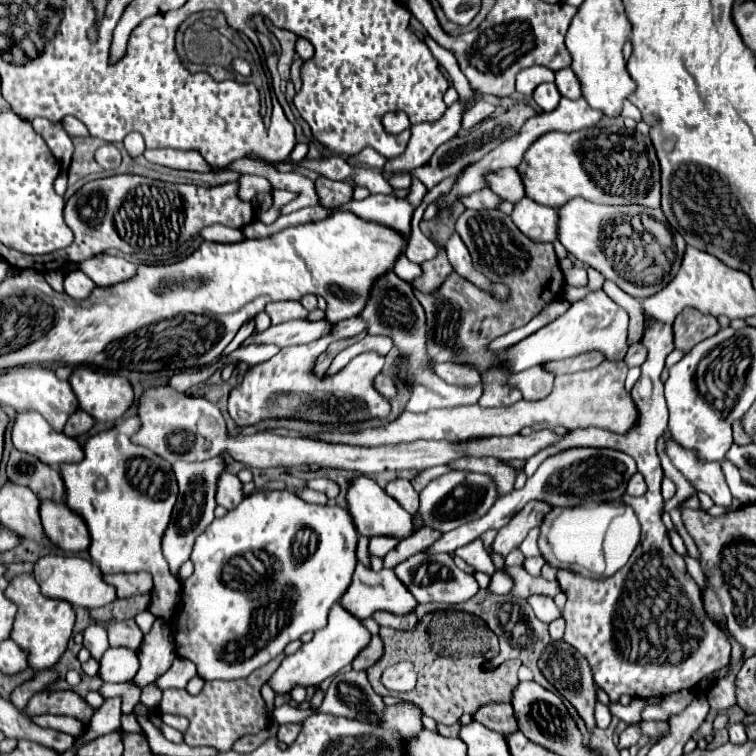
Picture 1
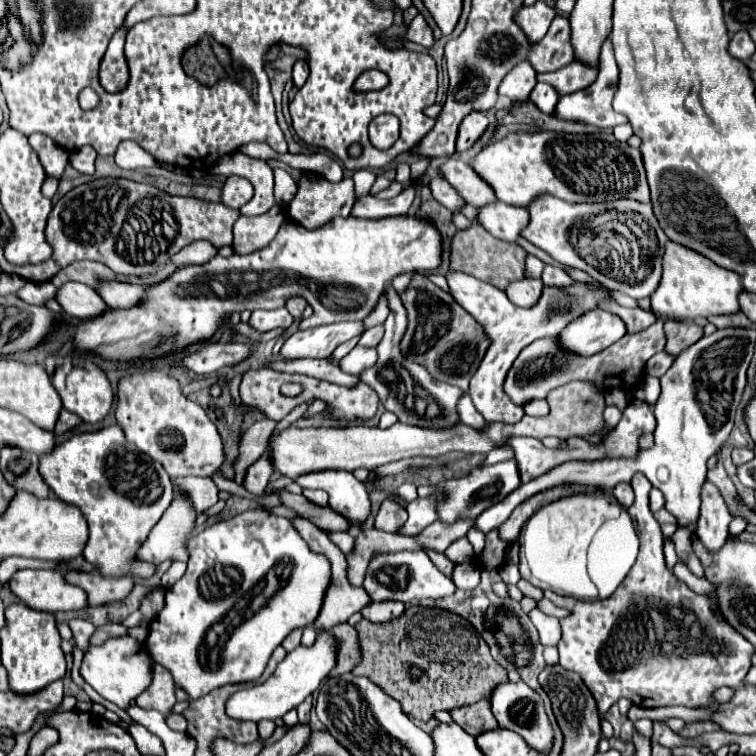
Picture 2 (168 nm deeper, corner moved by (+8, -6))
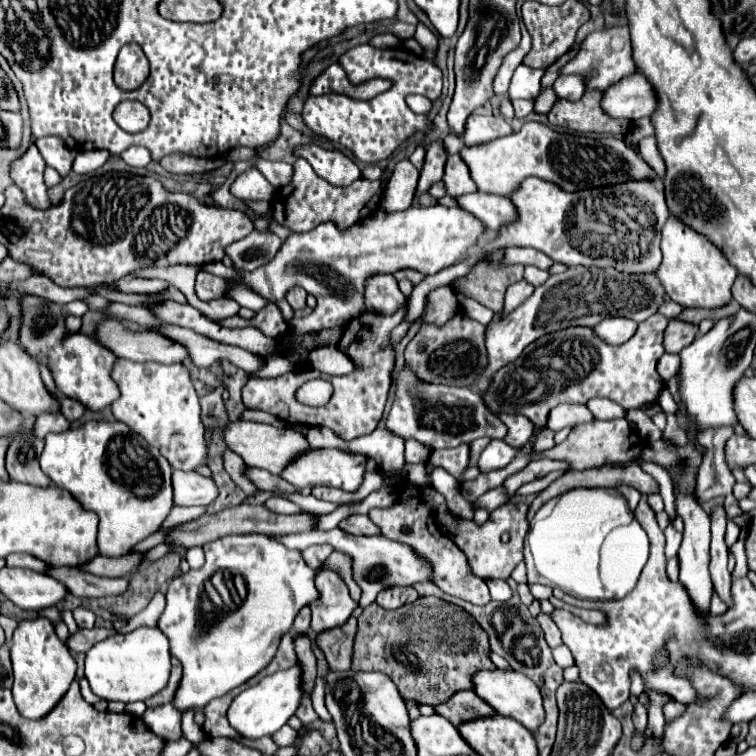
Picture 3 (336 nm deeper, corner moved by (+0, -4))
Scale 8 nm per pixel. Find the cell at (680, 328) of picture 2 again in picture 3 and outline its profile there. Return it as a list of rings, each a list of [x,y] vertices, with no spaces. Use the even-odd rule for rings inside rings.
[[[670,320],[668,328],[664,330],[664,348],[666,352],[678,354],[682,348],[694,342],[698,334],[698,326],[682,322],[682,320]]]

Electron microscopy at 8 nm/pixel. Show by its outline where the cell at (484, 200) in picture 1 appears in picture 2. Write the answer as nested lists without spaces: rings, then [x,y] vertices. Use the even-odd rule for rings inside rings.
[[[434,178],[430,182],[430,190],[432,190],[432,196],[452,212],[460,212],[466,206],[460,194],[456,194],[456,190],[444,178]]]

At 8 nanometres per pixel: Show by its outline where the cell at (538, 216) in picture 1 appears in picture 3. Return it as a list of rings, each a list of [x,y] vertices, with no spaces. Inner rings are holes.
[[[474,192],[474,194],[456,196],[456,202],[462,210],[474,214],[490,230],[498,230],[502,224],[508,224],[516,218],[514,204],[504,196]]]

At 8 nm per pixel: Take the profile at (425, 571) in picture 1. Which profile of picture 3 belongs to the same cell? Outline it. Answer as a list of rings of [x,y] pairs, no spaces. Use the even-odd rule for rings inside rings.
[[[334,528],[334,530],[312,530],[312,532],[300,532],[300,534],[284,534],[284,536],[276,536],[276,540],[292,550],[306,550],[312,544],[330,544],[336,552],[350,556],[352,576],[354,576],[356,584],[362,588],[362,598],[358,600],[360,608],[370,606],[376,600],[378,592],[382,592],[384,588],[412,586],[416,582],[430,580],[430,576],[432,576],[432,568],[424,558],[414,554],[412,548],[408,548],[400,542],[388,540],[384,536],[352,536],[340,528]]]

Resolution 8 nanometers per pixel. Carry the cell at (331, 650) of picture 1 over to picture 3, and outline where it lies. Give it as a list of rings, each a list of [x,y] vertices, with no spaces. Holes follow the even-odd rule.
[[[294,666],[290,670],[266,676],[256,686],[250,686],[242,694],[238,694],[228,710],[228,722],[232,724],[232,728],[246,740],[258,740],[262,736],[270,736],[276,730],[280,730],[288,722],[288,718],[296,712],[298,702],[302,698],[300,676],[302,676],[300,668]]]

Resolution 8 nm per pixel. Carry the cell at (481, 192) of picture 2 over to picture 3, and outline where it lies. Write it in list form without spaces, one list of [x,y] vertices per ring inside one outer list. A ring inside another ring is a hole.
[[[458,154],[448,156],[442,182],[444,182],[446,192],[450,196],[462,196],[462,194],[468,194],[468,192],[476,192],[476,184],[472,182],[468,168]]]

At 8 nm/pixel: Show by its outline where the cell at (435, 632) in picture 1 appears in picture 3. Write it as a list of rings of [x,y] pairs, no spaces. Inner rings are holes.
[[[426,596],[388,612],[374,602],[358,618],[352,670],[384,672],[392,678],[402,698],[436,706],[458,690],[472,690],[472,676],[478,670],[496,668],[488,652],[486,632],[460,606]]]

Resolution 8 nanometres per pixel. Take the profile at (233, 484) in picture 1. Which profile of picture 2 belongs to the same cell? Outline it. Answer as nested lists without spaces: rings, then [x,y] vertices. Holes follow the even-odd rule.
[[[190,476],[190,478],[176,478],[174,480],[176,488],[184,490],[194,506],[196,506],[196,512],[204,512],[208,508],[212,508],[216,502],[218,502],[218,486],[214,484],[212,478],[200,478],[200,476]]]

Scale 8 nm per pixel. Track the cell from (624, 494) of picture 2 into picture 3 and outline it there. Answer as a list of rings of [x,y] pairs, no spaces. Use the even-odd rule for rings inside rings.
[[[620,486],[620,488],[616,488],[616,490],[628,500],[628,506],[634,510],[636,504],[638,504],[638,500],[640,500],[640,492],[638,492],[636,488],[632,488],[632,486]]]

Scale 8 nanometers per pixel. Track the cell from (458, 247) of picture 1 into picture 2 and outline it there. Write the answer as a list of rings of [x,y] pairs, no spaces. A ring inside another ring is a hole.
[[[448,270],[446,280],[448,280],[448,286],[450,286],[450,294],[456,298],[456,302],[462,308],[466,308],[482,324],[488,338],[492,338],[492,346],[488,348],[480,368],[472,376],[470,390],[468,390],[476,410],[480,410],[480,414],[484,414],[484,418],[490,420],[490,422],[494,422],[494,420],[498,420],[498,422],[518,422],[524,416],[524,410],[520,406],[516,406],[504,394],[504,378],[506,378],[508,370],[512,368],[512,362],[518,358],[520,350],[524,350],[524,346],[532,344],[536,338],[558,336],[560,330],[570,320],[574,320],[576,316],[596,308],[596,304],[600,300],[608,298],[602,290],[598,290],[594,286],[574,282],[570,288],[550,288],[550,286],[546,286],[540,302],[534,308],[520,308],[520,306],[516,306],[508,300],[504,290],[500,290],[500,288],[488,284],[488,282],[476,280],[470,274]]]

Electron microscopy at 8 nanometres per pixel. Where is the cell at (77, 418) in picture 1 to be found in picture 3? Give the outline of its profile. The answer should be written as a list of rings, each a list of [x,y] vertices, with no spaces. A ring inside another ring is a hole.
[[[60,396],[60,410],[62,410],[62,414],[64,414],[70,422],[74,422],[74,420],[78,420],[78,418],[84,414],[86,408],[84,408],[80,402],[72,400],[72,398]]]

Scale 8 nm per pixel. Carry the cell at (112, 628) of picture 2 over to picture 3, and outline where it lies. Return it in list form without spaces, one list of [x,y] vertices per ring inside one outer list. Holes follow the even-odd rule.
[[[92,628],[92,630],[78,630],[74,634],[70,634],[70,638],[66,640],[66,646],[74,652],[88,652],[92,648],[92,644],[104,640],[106,636],[114,634],[114,630],[106,630],[106,628]]]

